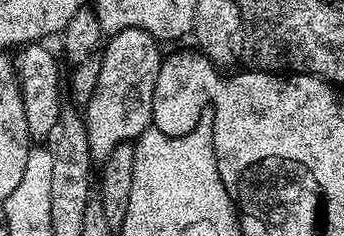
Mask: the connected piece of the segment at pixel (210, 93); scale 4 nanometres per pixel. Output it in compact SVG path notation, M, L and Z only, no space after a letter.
M197 49L166 54L153 89L152 126L169 137L183 137L191 133L201 113L207 110L219 91L227 87L227 83L231 83L231 73L221 75L215 64Z

